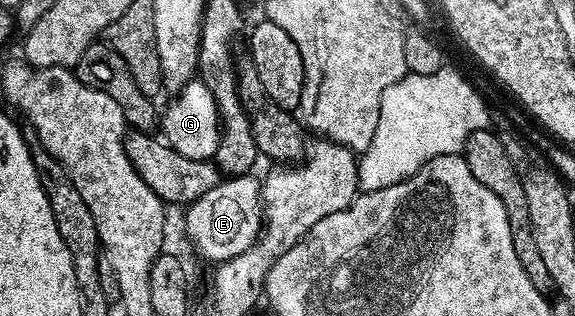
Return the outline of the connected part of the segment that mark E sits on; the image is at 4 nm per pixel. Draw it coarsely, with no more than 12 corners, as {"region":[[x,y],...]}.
{"region":[[256,175],[226,177],[190,203],[185,234],[220,264],[264,223]]}

